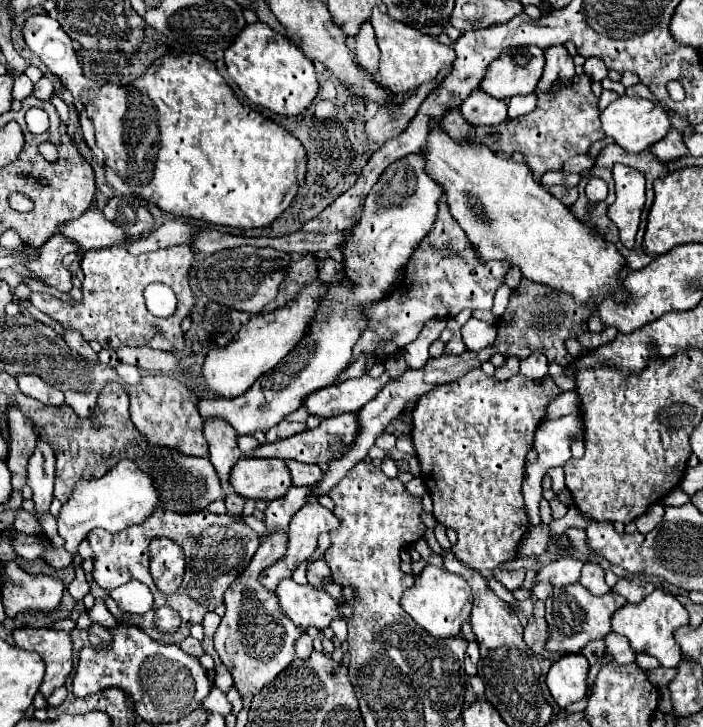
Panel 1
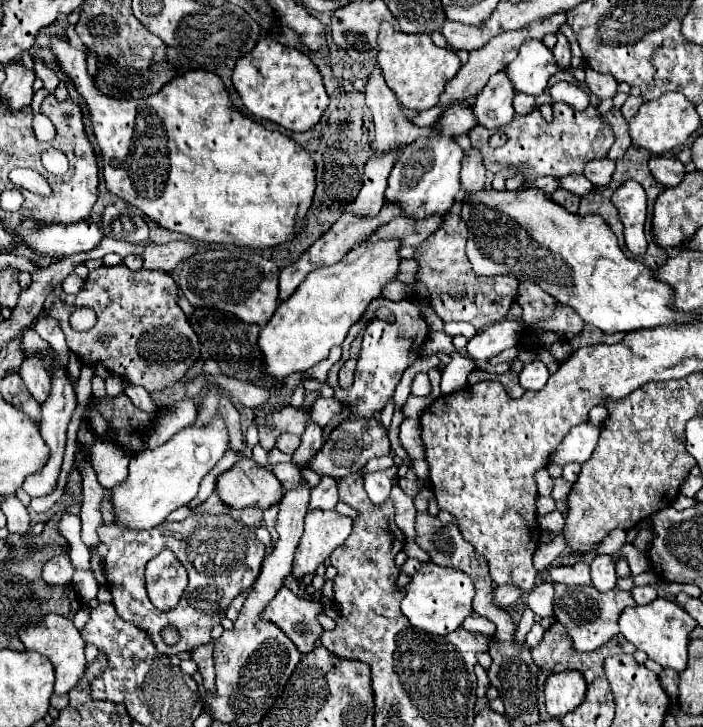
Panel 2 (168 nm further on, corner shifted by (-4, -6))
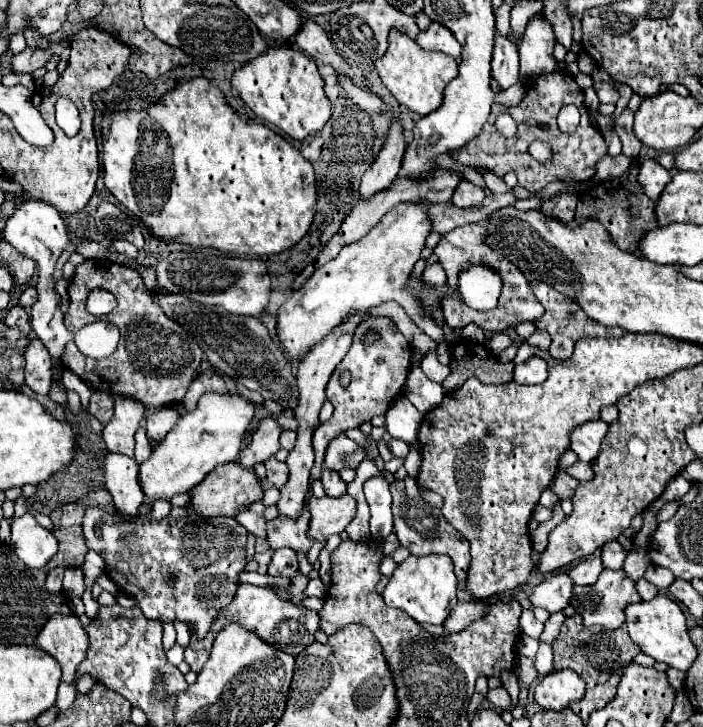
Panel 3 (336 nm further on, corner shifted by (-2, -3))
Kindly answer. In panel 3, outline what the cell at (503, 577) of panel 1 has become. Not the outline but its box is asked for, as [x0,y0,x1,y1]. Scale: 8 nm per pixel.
[441,601,487,637]

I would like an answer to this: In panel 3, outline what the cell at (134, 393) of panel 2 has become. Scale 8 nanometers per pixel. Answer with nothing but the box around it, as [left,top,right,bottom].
[147,409,179,443]

